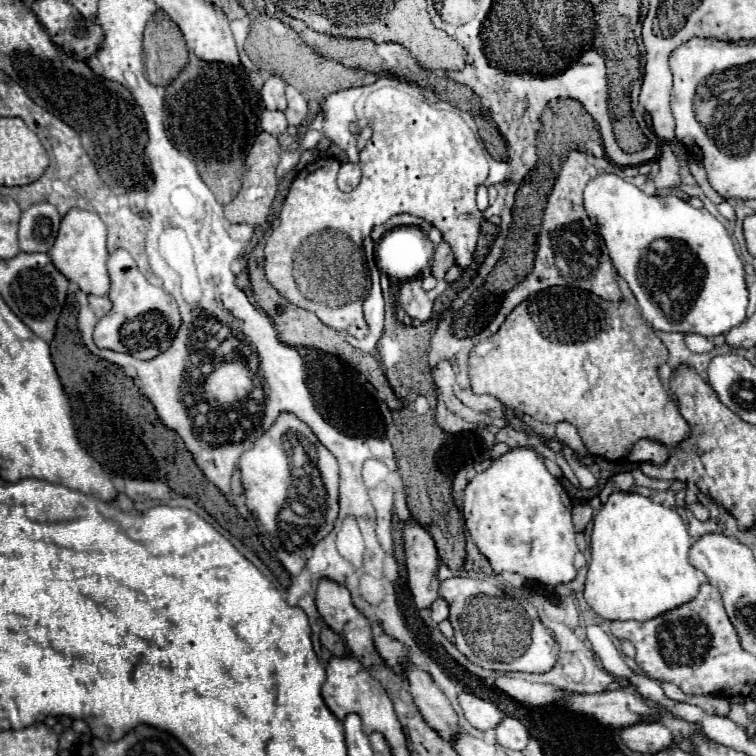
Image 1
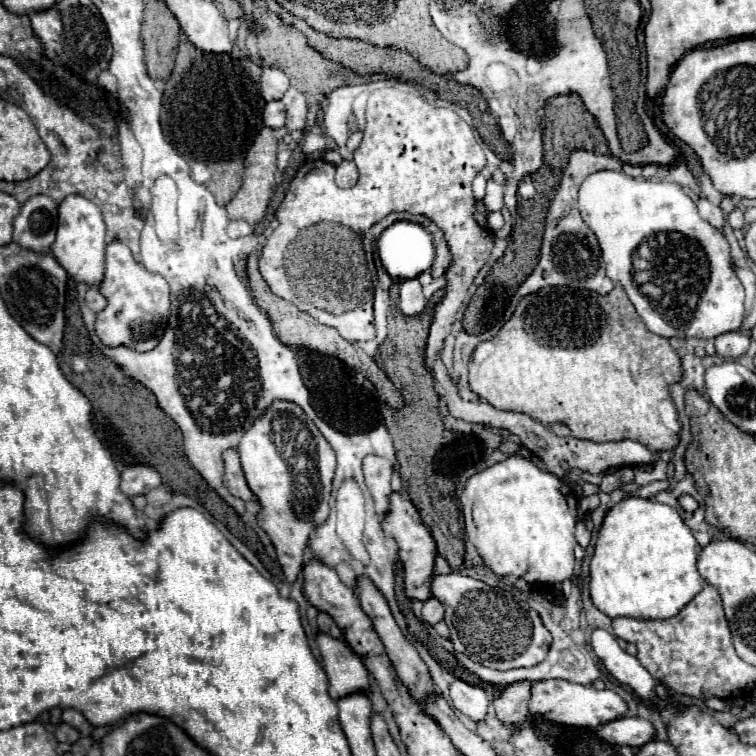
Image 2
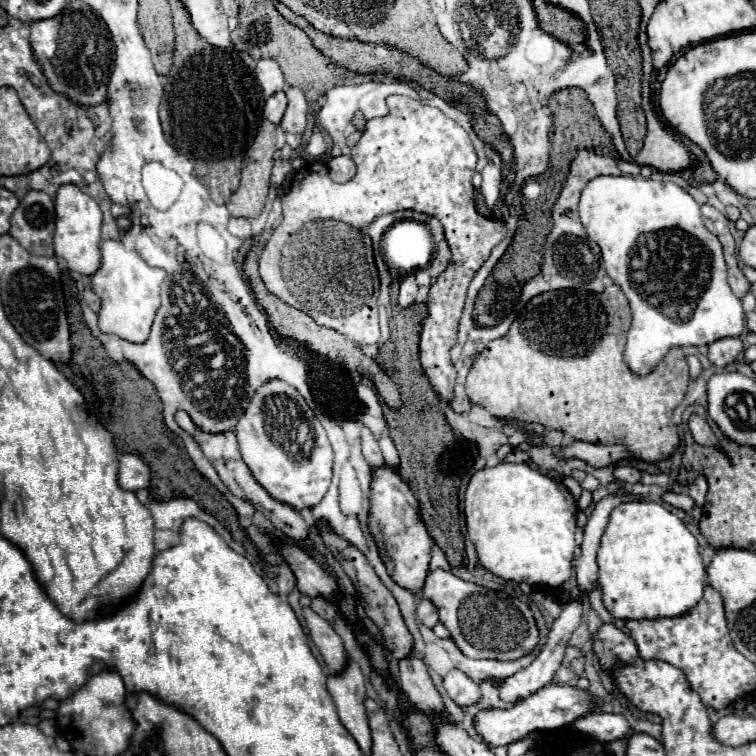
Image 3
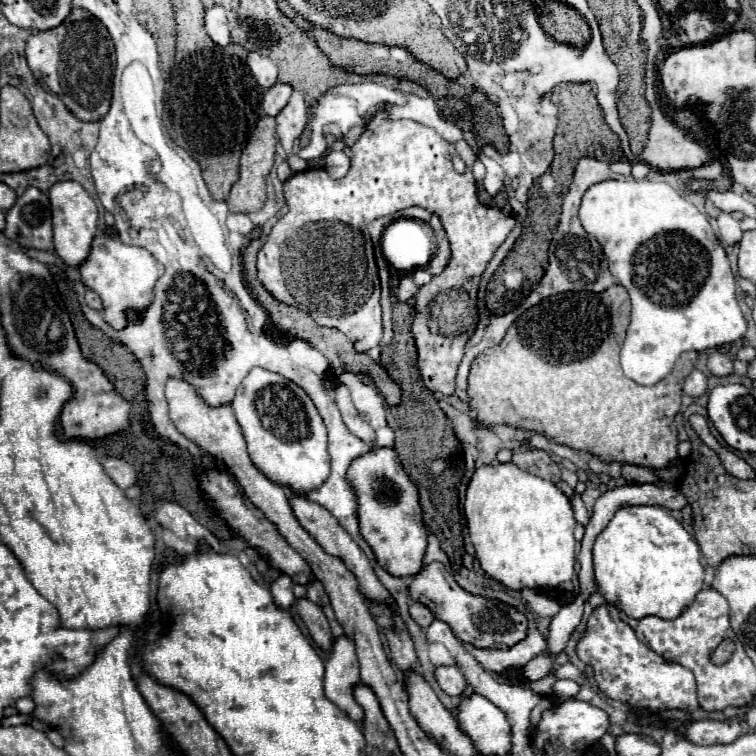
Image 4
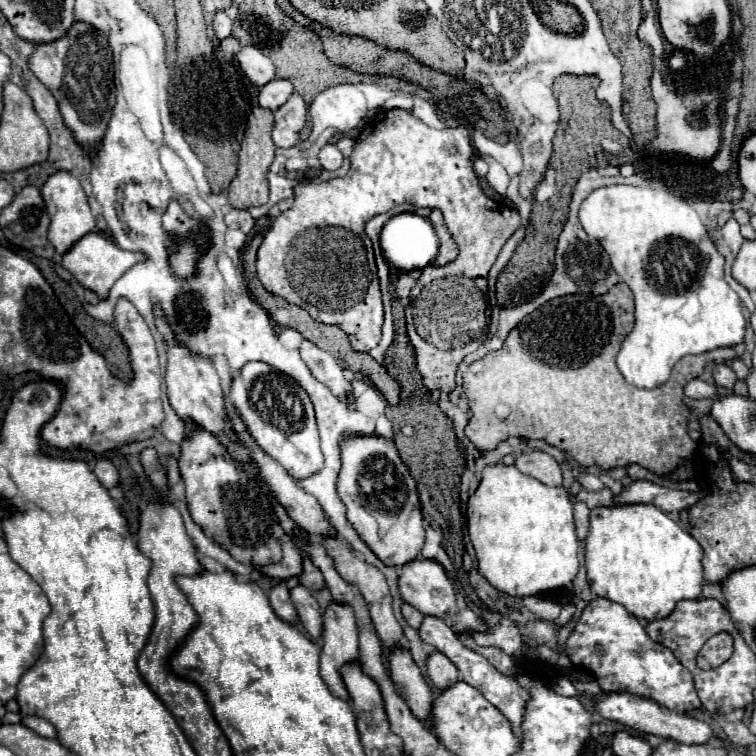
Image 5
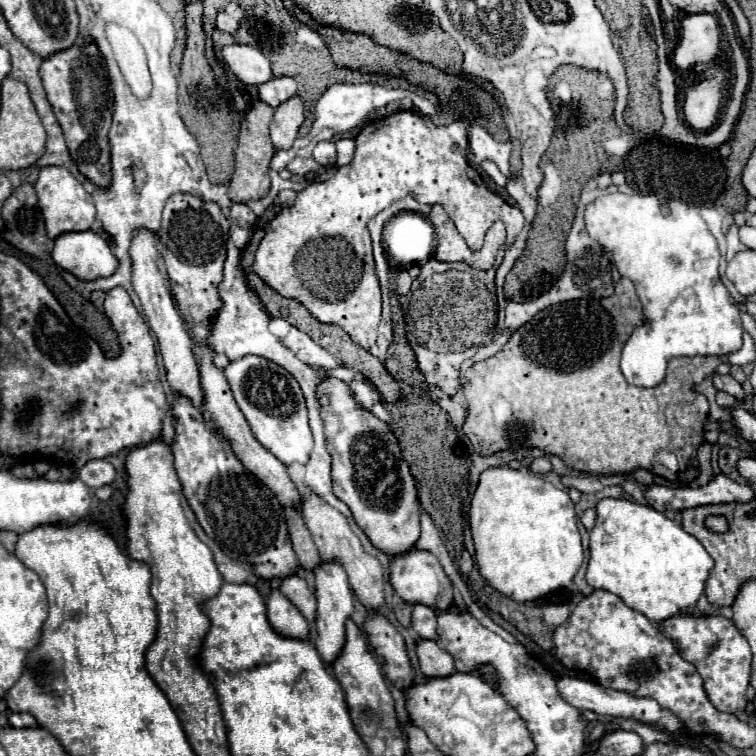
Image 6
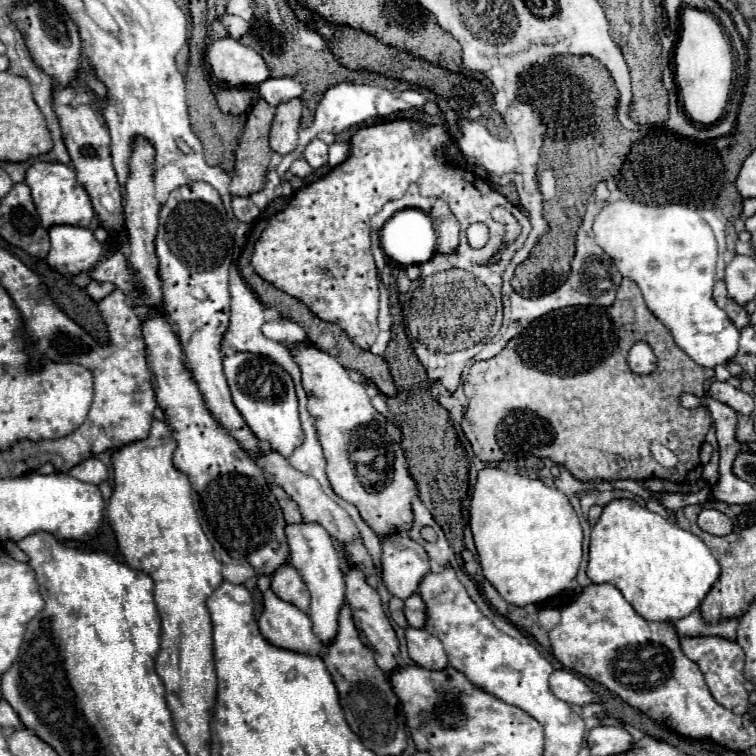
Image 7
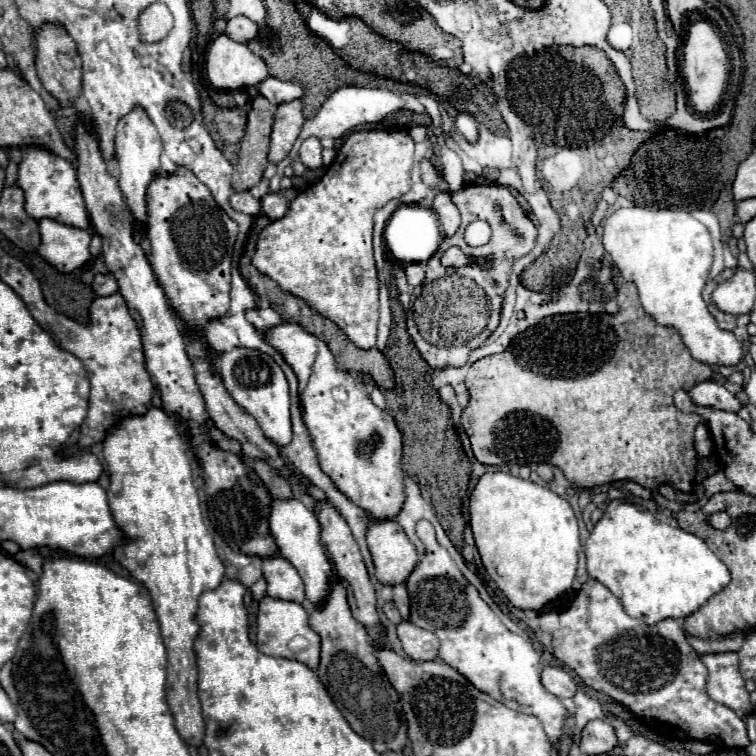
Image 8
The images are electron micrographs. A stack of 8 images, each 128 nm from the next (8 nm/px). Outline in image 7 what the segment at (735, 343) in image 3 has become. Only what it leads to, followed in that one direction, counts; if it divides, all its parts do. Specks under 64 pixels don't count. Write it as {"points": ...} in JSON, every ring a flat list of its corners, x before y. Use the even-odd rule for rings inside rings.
{"points":[[714,380,712,386,710,386,710,396,728,404,728,406,732,406,736,412,742,412,742,414,750,414,754,410,752,396,746,394,744,390,740,390,740,388,734,388,728,382]]}

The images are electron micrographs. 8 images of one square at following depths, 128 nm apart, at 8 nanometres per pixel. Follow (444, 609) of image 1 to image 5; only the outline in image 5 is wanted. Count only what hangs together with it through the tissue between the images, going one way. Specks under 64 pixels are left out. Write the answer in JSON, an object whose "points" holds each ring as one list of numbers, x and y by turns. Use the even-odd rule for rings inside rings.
{"points":[[404,604,402,606,402,614,404,614,404,618,406,618,406,622,412,626,412,628,420,628,420,624,422,624,422,620,424,620,424,614,422,612,418,612,414,606,410,606,410,604]]}

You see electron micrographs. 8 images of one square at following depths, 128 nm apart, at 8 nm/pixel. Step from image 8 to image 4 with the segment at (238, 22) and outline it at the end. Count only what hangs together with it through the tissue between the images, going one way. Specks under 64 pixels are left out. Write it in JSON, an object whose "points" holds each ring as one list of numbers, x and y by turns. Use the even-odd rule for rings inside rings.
{"points":[[212,6,206,10,204,16,204,26,208,36,218,44,218,46,228,46,230,44,230,32,228,32,228,20,226,20,226,10,220,6]]}

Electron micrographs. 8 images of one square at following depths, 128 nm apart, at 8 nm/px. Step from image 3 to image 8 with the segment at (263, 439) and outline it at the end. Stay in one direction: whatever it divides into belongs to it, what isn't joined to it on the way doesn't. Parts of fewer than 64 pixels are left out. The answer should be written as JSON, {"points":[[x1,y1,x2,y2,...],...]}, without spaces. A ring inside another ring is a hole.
{"points":[[234,348,230,352,224,352,220,354,220,376,224,376,228,392,236,396,236,404,240,404,260,424,268,440,272,440,280,448,292,442,288,380,282,368,268,354,250,348]]}

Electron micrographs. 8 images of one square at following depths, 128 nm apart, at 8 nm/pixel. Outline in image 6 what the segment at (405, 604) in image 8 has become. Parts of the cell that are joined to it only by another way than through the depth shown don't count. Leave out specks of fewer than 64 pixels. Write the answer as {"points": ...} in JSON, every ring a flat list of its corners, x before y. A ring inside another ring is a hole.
{"points":[[414,606,412,612,412,630,420,636,420,638,428,638,428,640,438,640,438,632,436,632,436,610,428,608,428,606]]}

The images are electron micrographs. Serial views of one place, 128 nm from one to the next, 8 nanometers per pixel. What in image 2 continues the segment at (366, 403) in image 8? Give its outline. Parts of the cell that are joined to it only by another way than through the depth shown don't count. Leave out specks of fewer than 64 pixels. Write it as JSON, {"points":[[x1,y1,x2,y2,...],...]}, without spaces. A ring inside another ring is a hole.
{"points":[[392,494,390,496,390,512,386,514,386,518,382,520,382,528,386,534,394,536,398,542,398,554,400,560,404,564,404,588,406,588,406,596,412,600,420,600,426,602,428,598,432,598,430,592,430,584,432,584,432,576,434,576,434,558,436,558,436,542,432,538,432,534,428,532,428,528,422,524,422,518,418,514,418,510,414,508,414,504,400,496,400,494]]}

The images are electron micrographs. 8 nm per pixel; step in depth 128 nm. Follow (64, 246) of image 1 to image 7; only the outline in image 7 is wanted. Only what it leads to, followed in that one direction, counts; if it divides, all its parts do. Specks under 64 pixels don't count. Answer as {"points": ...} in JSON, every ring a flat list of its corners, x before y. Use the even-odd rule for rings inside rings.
{"points":[[34,162,26,172,26,184,32,190,36,210,46,230,58,224,82,226,82,228,90,226,95,216,94,208,86,188,76,180,76,172,70,166,64,166,60,162]]}

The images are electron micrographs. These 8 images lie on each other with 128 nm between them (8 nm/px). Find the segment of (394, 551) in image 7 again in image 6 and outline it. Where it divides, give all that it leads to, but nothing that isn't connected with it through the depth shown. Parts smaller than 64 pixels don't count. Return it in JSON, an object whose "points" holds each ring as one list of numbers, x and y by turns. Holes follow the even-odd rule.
{"points":[[410,550,402,556,394,556,392,558,392,586,396,590,396,594,408,602,408,604,424,604,432,610,448,610,452,608,456,602,454,602,454,594,452,594,452,586,450,584,442,584,438,578,436,578,436,556,432,556,430,552,424,552,424,550]]}

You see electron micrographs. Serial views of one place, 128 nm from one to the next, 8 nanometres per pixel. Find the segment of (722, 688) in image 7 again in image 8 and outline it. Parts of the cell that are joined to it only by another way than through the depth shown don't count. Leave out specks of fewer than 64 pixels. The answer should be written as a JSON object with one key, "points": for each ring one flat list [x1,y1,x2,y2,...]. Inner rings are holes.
{"points":[[736,652,704,654,700,660,708,668,708,696,728,708,732,708,740,718,752,712,748,690,744,688,744,678,738,672]]}

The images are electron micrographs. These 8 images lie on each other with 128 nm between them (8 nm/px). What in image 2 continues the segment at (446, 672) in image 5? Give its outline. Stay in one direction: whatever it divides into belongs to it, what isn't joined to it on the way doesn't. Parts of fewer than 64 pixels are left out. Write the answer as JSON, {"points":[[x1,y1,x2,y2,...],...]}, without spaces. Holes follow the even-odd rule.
{"points":[[454,680,450,684,450,698,454,702,454,708,460,710,462,714,466,714,470,720,480,722,486,718,490,698,482,688,470,686,462,680]]}

